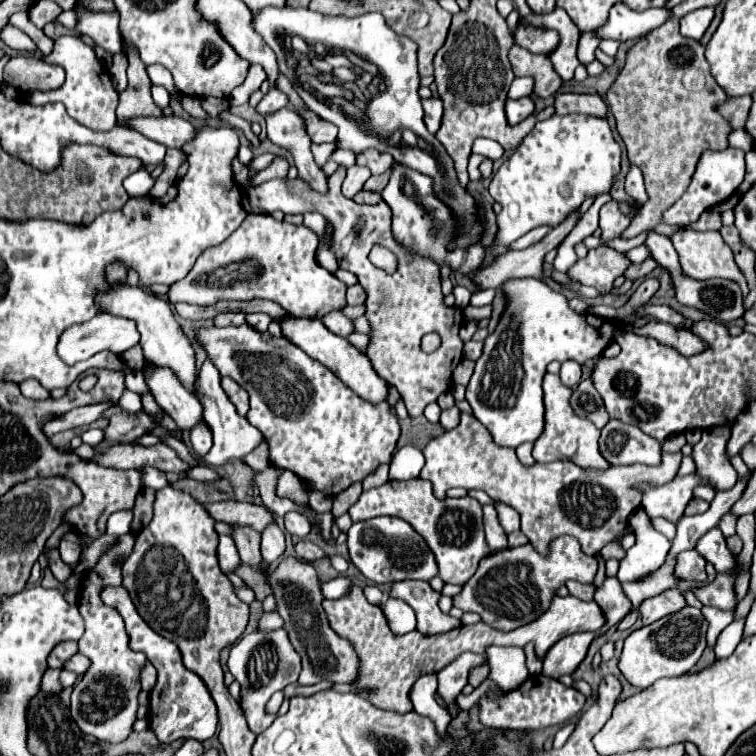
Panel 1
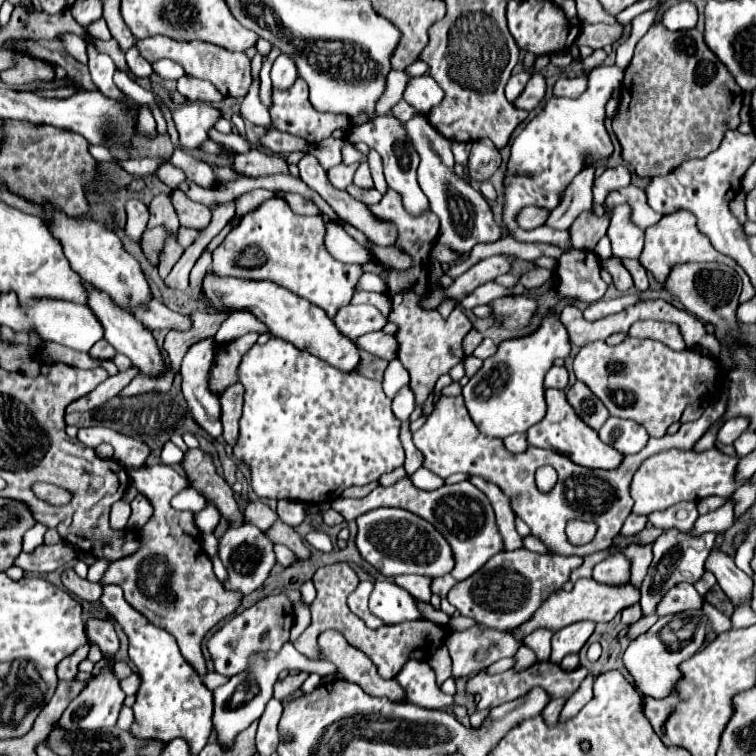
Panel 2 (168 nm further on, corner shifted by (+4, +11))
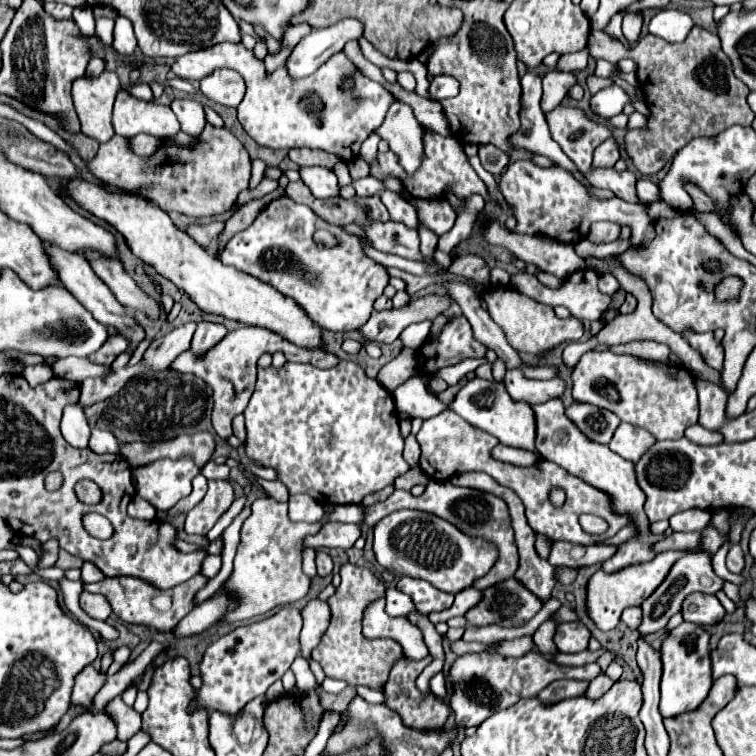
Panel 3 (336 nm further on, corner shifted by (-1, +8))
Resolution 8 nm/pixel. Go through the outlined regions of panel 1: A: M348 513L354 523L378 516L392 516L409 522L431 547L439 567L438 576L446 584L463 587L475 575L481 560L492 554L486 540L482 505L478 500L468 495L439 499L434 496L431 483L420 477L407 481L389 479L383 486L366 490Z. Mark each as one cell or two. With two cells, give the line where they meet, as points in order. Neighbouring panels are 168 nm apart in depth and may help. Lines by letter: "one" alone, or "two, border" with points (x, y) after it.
A: one

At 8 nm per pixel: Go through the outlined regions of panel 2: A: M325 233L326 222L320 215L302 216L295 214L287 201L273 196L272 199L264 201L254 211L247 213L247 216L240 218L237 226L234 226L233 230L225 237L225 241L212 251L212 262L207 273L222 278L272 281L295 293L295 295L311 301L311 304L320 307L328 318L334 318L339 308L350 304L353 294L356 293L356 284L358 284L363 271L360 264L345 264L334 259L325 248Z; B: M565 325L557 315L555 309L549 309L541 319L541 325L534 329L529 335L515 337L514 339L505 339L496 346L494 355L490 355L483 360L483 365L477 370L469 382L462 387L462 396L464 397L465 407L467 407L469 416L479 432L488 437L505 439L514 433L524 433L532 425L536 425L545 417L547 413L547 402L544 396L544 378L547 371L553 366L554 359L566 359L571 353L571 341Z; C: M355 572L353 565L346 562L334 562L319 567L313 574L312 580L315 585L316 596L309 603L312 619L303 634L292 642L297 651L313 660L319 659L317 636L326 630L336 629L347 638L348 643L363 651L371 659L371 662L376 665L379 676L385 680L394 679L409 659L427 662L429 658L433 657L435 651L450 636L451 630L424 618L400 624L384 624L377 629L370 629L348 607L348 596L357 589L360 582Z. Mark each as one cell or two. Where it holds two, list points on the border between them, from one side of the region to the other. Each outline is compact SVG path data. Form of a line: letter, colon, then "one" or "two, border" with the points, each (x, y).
A: one
B: one
C: one

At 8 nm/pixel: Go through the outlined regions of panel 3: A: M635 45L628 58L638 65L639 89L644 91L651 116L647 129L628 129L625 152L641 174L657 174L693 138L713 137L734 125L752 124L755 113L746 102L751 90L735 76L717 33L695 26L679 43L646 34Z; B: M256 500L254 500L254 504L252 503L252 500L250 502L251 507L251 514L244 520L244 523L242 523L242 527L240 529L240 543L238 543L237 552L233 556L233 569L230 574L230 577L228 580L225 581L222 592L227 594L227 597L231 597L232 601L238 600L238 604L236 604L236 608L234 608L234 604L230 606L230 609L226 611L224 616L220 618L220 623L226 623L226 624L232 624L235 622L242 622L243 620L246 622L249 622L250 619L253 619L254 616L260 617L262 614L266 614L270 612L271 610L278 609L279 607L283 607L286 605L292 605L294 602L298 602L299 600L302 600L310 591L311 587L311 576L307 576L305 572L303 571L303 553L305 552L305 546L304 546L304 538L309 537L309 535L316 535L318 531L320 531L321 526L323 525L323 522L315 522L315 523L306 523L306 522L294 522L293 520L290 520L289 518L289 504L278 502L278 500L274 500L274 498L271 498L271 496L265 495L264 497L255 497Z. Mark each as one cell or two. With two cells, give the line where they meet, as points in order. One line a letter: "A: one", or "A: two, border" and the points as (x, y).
A: one
B: one

